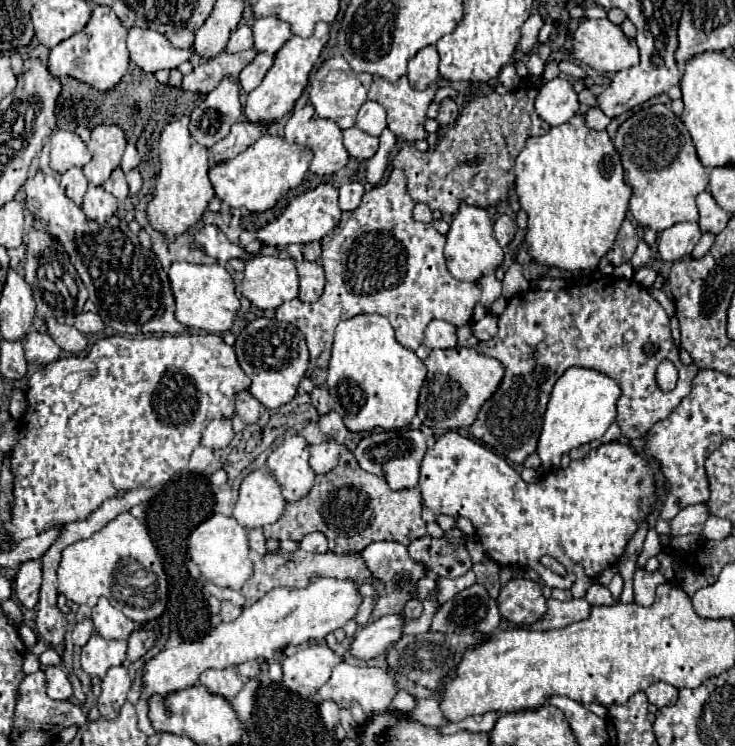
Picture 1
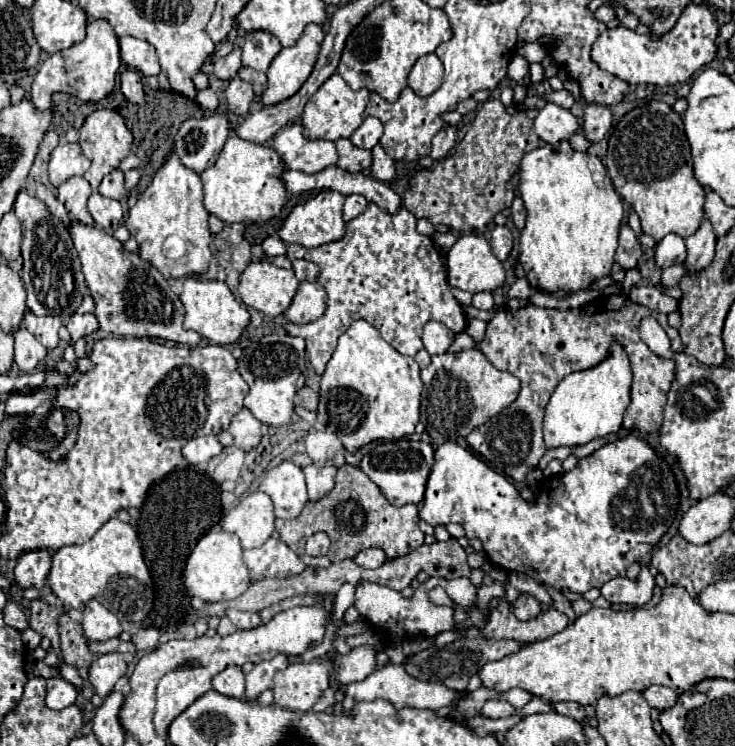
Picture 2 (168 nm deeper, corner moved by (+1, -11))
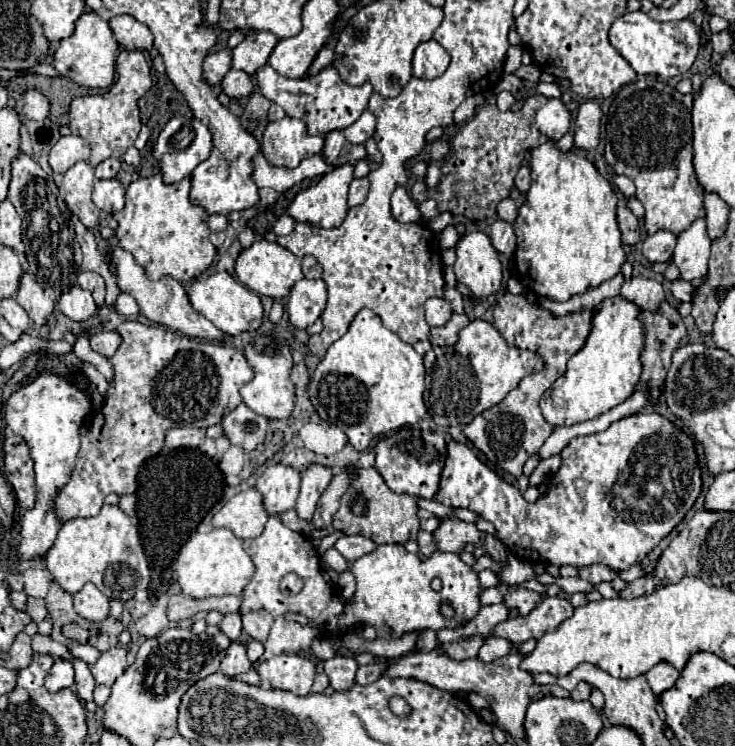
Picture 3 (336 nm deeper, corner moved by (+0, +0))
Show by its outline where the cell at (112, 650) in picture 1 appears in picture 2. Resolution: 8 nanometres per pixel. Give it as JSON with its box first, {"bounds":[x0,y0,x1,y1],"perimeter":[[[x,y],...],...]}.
{"bounds":[89,653,127,699],"perimeter":[[[107,653],[93,659],[89,669],[89,683],[95,687],[95,693],[105,699],[113,685],[127,673],[127,663],[123,661],[121,653]]]}

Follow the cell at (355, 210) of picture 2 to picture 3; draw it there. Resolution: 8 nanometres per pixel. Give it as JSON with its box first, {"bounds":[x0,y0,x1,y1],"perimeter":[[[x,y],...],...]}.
{"bounds":[348,178,370,206],"perimeter":[[[360,178],[360,180],[352,180],[350,182],[350,192],[348,192],[348,206],[358,206],[366,200],[370,190],[370,180],[368,178]]]}

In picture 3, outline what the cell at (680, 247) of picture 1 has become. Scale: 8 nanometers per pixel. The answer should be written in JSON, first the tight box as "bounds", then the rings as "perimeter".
{"bounds":[642,230,676,262],"perimeter":[[[662,230],[654,236],[648,236],[642,244],[642,254],[650,262],[668,262],[672,258],[672,252],[676,248],[676,234]]]}

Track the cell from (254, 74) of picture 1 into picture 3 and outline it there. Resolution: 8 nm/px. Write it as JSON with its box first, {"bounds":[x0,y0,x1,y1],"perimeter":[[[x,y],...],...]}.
{"bounds":[222,70,254,98],"perimeter":[[[230,70],[224,80],[222,80],[222,90],[224,94],[228,94],[230,98],[248,98],[254,90],[254,84],[252,84],[252,76],[248,76],[246,72],[242,70]]]}

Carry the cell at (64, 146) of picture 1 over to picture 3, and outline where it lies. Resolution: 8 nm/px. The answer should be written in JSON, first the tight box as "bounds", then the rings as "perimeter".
{"bounds":[50,136,90,174],"perimeter":[[[62,136],[50,150],[50,166],[56,174],[64,174],[78,160],[88,160],[90,144],[82,136]]]}

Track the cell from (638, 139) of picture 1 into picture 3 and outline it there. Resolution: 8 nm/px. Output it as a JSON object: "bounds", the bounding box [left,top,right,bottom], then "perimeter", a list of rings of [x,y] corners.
{"bounds":[604,78,704,234],"perimeter":[[[638,78],[636,82],[624,86],[618,92],[608,110],[604,158],[616,174],[624,174],[634,180],[636,198],[646,208],[644,226],[648,234],[656,234],[658,230],[670,230],[674,234],[680,234],[696,218],[704,218],[704,204],[702,204],[704,190],[700,188],[700,182],[692,166],[692,122],[690,122],[692,100],[694,100],[692,94],[680,94],[666,82],[654,78]]]}

